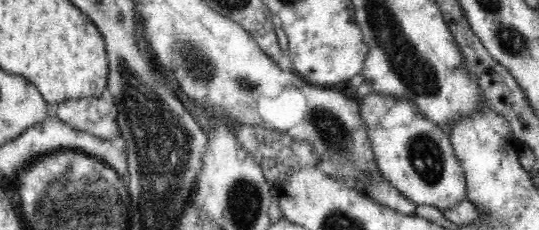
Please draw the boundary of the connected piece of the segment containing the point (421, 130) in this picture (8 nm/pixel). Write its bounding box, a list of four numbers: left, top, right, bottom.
[358,90,467,212]

